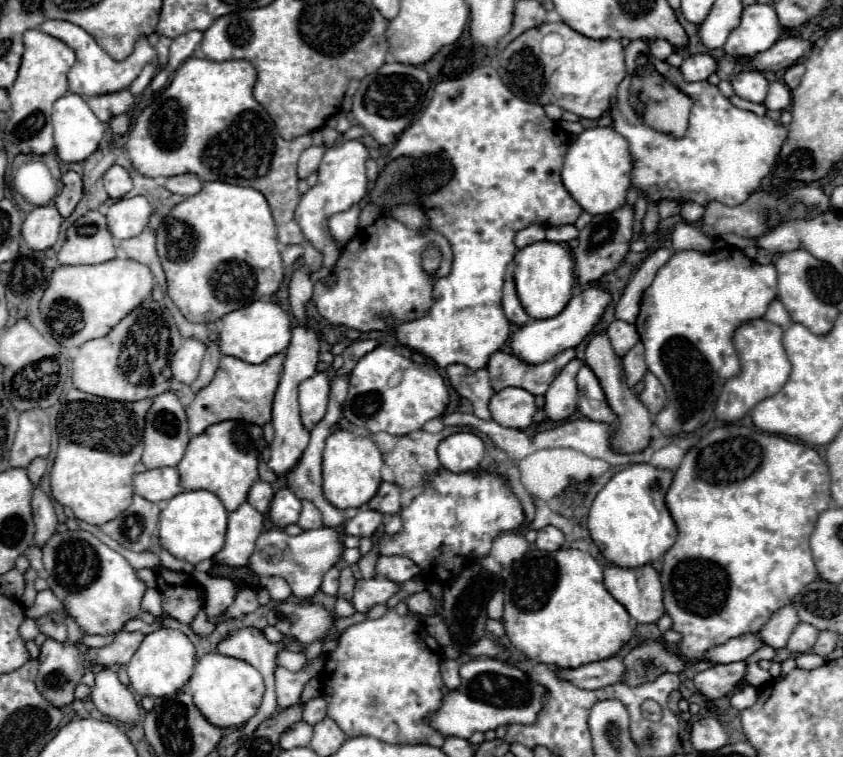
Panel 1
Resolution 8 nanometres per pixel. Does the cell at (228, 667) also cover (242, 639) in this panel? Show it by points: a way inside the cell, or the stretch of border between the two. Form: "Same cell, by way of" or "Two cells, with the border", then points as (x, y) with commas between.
Two cells, with the border (217, 651), (219, 654), (224, 654), (231, 658), (244, 660), (261, 673), (266, 690), (261, 707), (257, 710), (253, 720)

